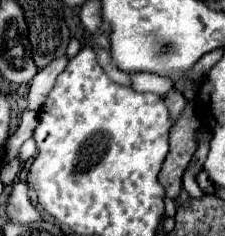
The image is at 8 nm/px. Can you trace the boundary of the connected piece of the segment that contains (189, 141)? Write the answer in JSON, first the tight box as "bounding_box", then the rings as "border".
{"bounding_box":[159,101,199,199],"border":[[[191,101],[183,111],[183,115],[179,117],[179,121],[169,131],[169,155],[159,173],[159,181],[169,199],[177,199],[177,195],[181,193],[181,175],[197,149],[195,143],[197,127],[199,127],[199,119],[195,117],[193,101]]]}

